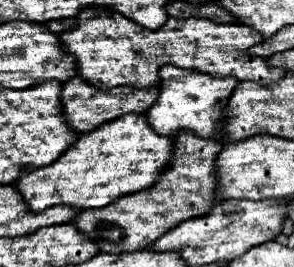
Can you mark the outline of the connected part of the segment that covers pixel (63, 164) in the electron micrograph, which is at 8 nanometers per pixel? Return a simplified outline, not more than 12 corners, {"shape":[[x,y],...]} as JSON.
{"shape":[[144,114],[82,134],[16,186],[34,212],[154,186],[174,138]]}

